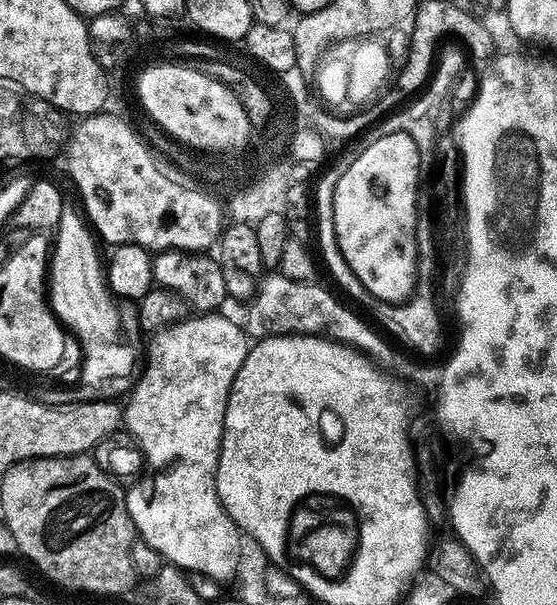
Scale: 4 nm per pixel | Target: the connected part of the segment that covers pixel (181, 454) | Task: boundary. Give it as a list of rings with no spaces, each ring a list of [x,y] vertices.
[[[190,315],[152,339],[154,342],[149,348],[145,373],[136,377],[137,385],[129,396],[129,405],[124,405],[123,424],[128,435],[140,446],[148,471],[153,471],[153,492],[140,496],[130,491],[127,496],[127,510],[133,519],[136,535],[146,540],[172,567],[226,582],[237,575],[243,533],[219,502],[217,463],[231,382],[235,382],[235,374],[239,374],[243,358],[247,358],[251,340],[238,321],[236,324],[221,315]]]

